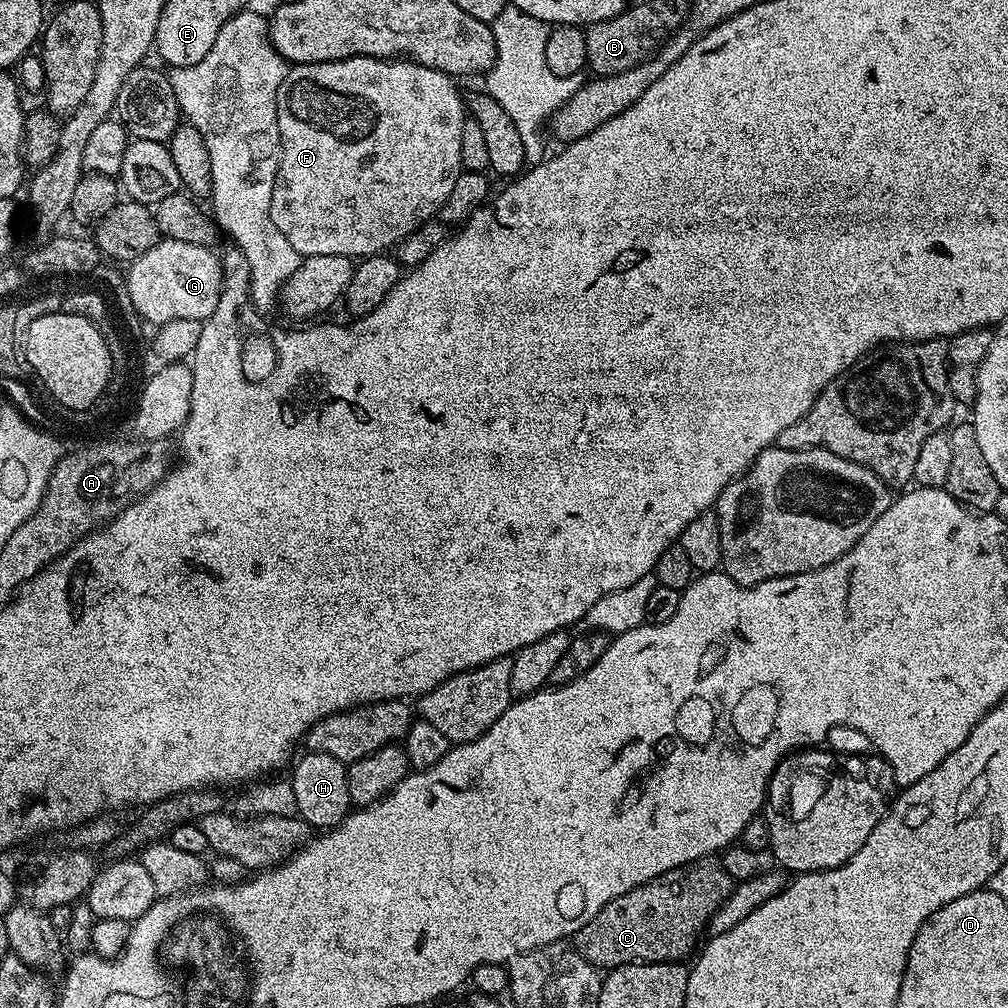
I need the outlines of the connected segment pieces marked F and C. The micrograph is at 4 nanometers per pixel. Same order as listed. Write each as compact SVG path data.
M351 56L345 60L331 60L317 64L297 64L289 67L286 78L278 90L278 130L280 131L280 161L274 190L270 198L270 216L274 226L294 246L301 258L318 254L338 254L349 258L379 256L395 249L406 234L418 230L427 220L439 213L450 198L454 182L458 182L462 162L462 126L466 119L466 104L460 101L457 81L445 72L422 66L407 58L381 58L378 56Z
M703 856L701 860L692 860L606 902L586 926L577 930L575 950L601 970L620 968L624 964L683 961L683 956L691 957L697 951L701 943L699 932L707 929L714 910L726 902L733 887L734 882L719 859Z

